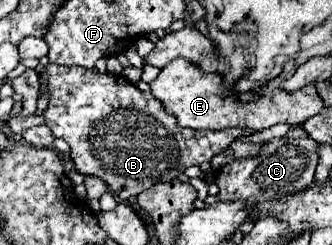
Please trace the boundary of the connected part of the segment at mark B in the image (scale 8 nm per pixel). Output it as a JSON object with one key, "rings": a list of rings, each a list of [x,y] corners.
{"rings":[[[47,65],[47,81],[49,81],[49,107],[43,117],[47,119],[47,127],[55,137],[61,137],[71,147],[71,157],[75,169],[81,175],[99,175],[123,203],[149,189],[159,181],[177,179],[191,165],[209,163],[217,153],[225,151],[229,143],[229,131],[195,131],[183,129],[175,121],[173,115],[165,113],[161,101],[155,101],[151,93],[139,91],[129,79],[113,73],[99,73],[97,69],[79,69],[65,65]]]}

